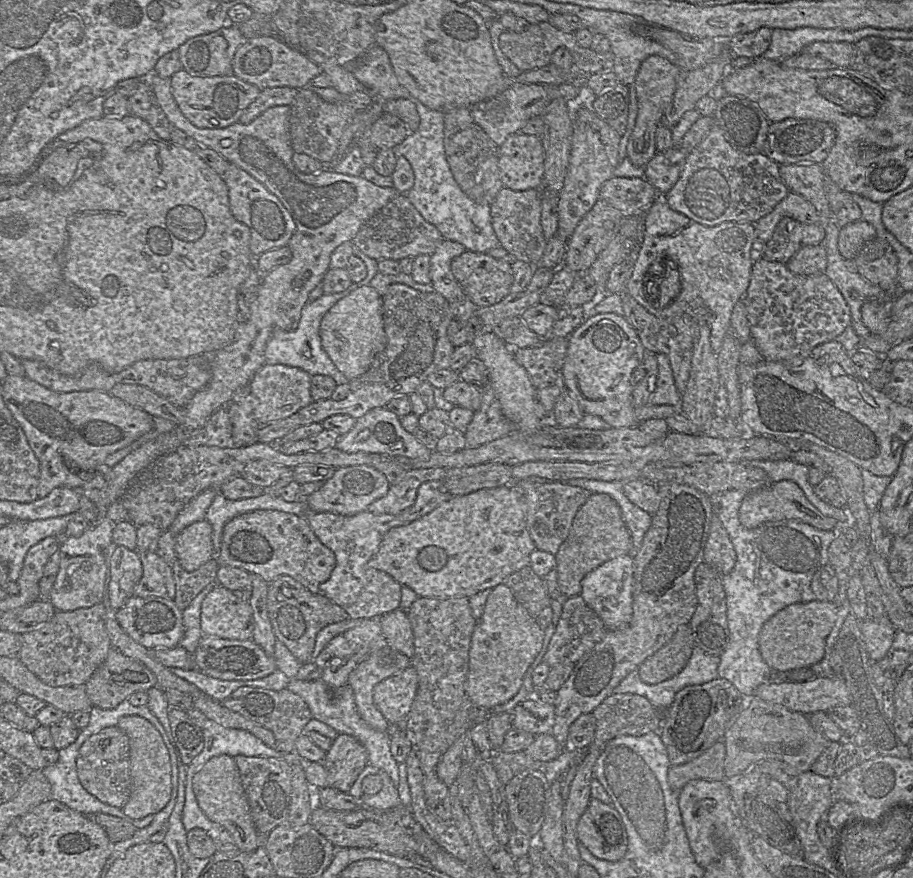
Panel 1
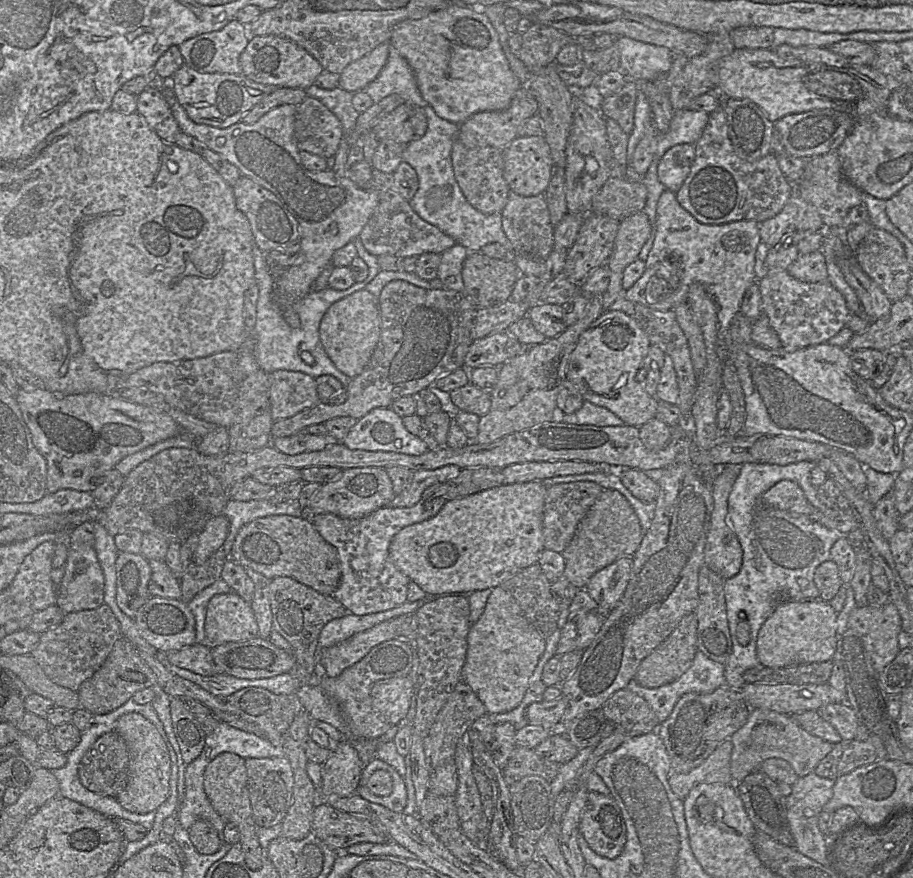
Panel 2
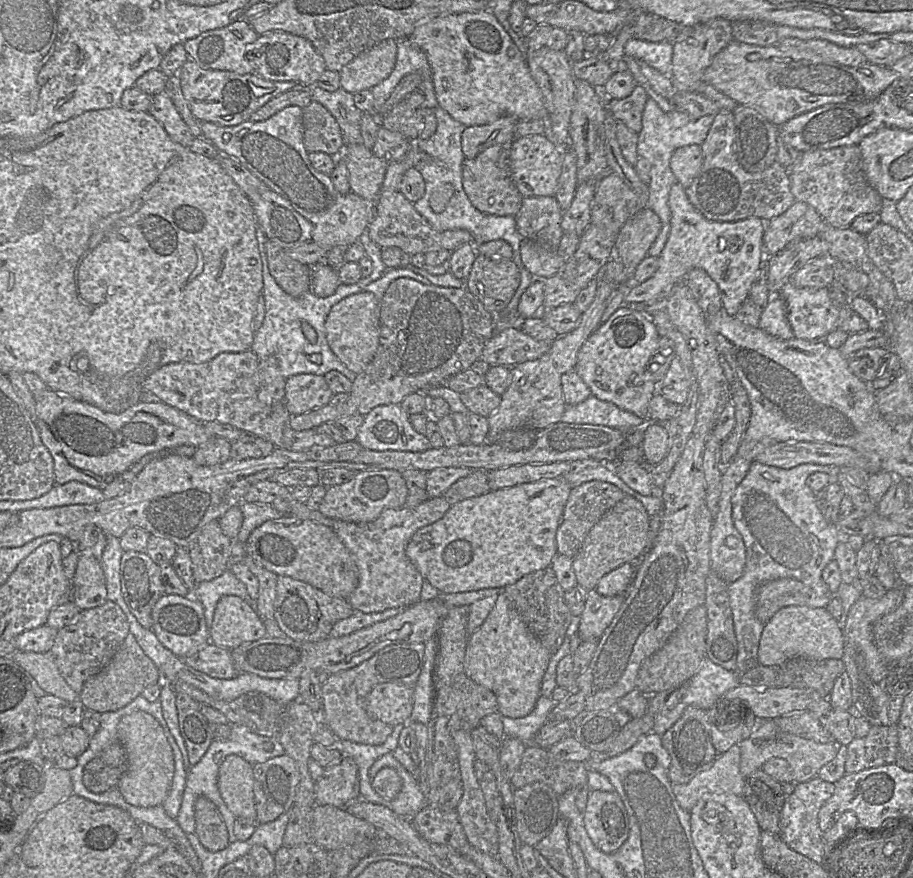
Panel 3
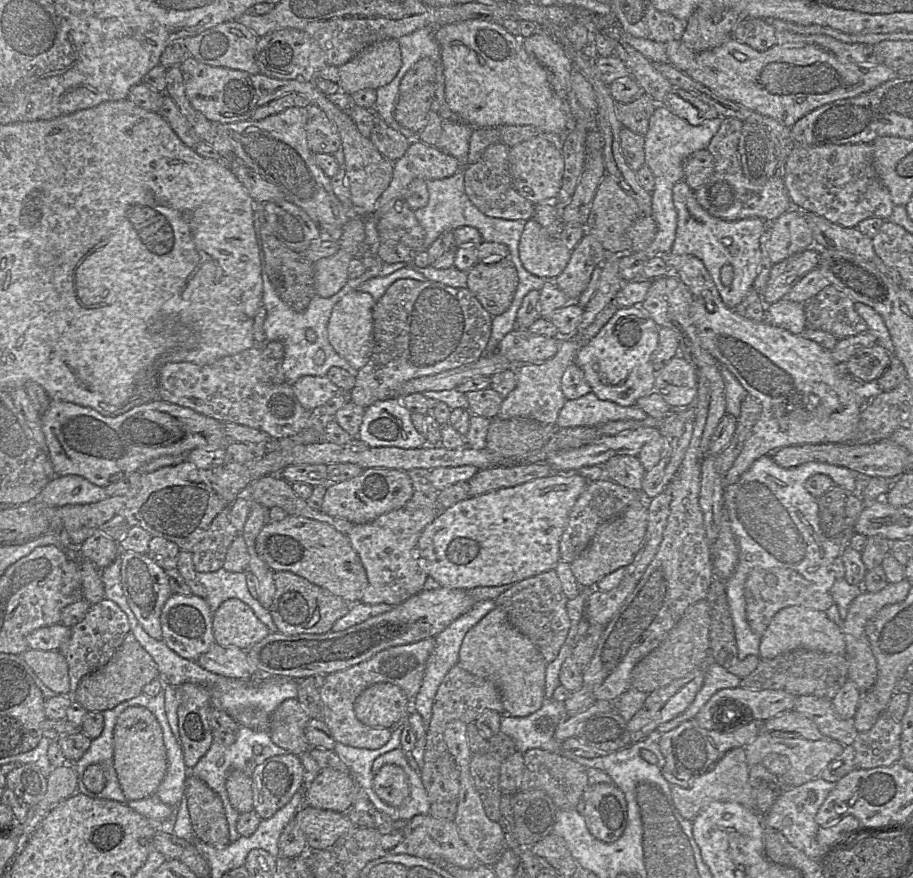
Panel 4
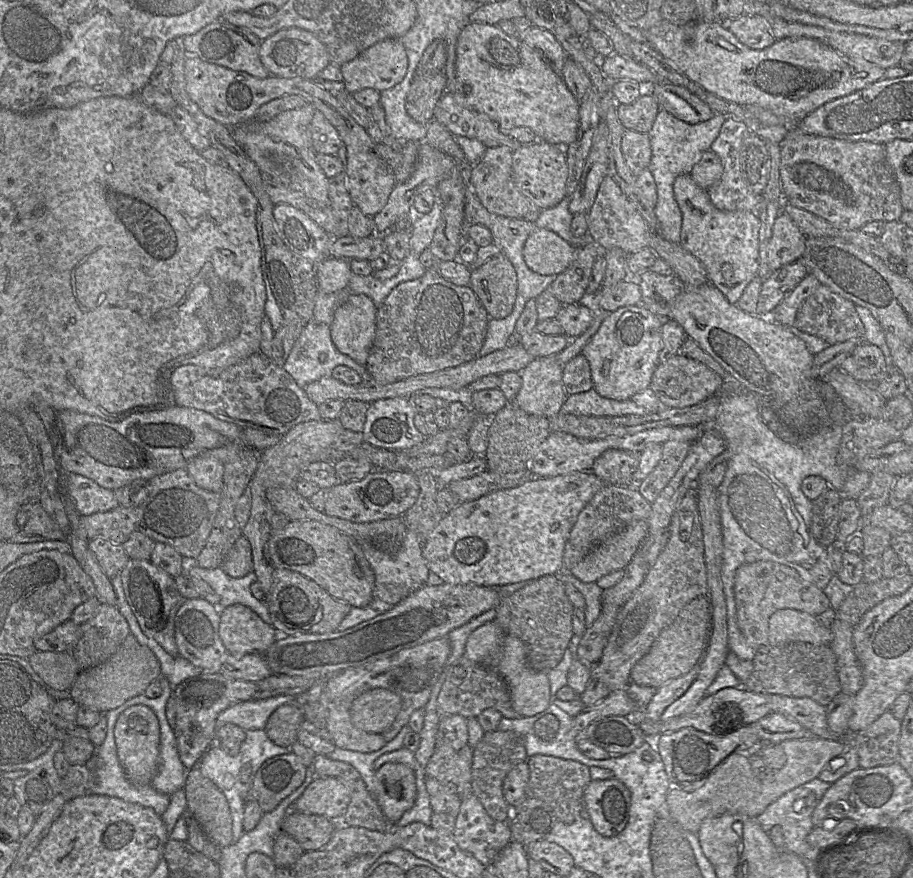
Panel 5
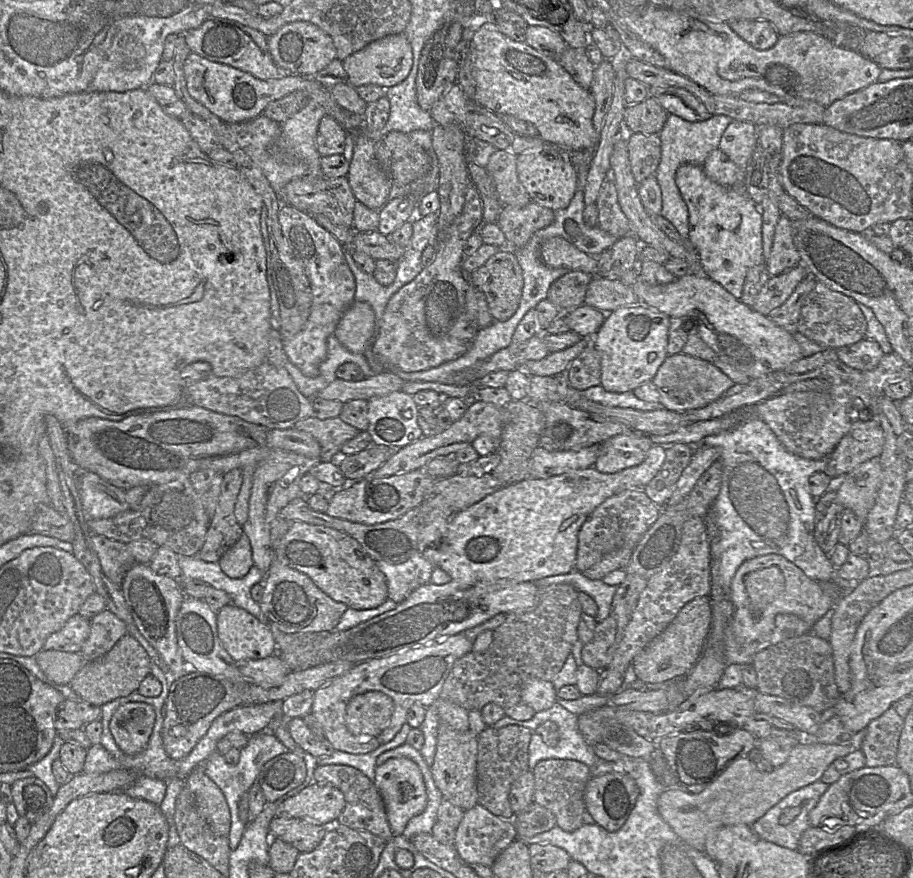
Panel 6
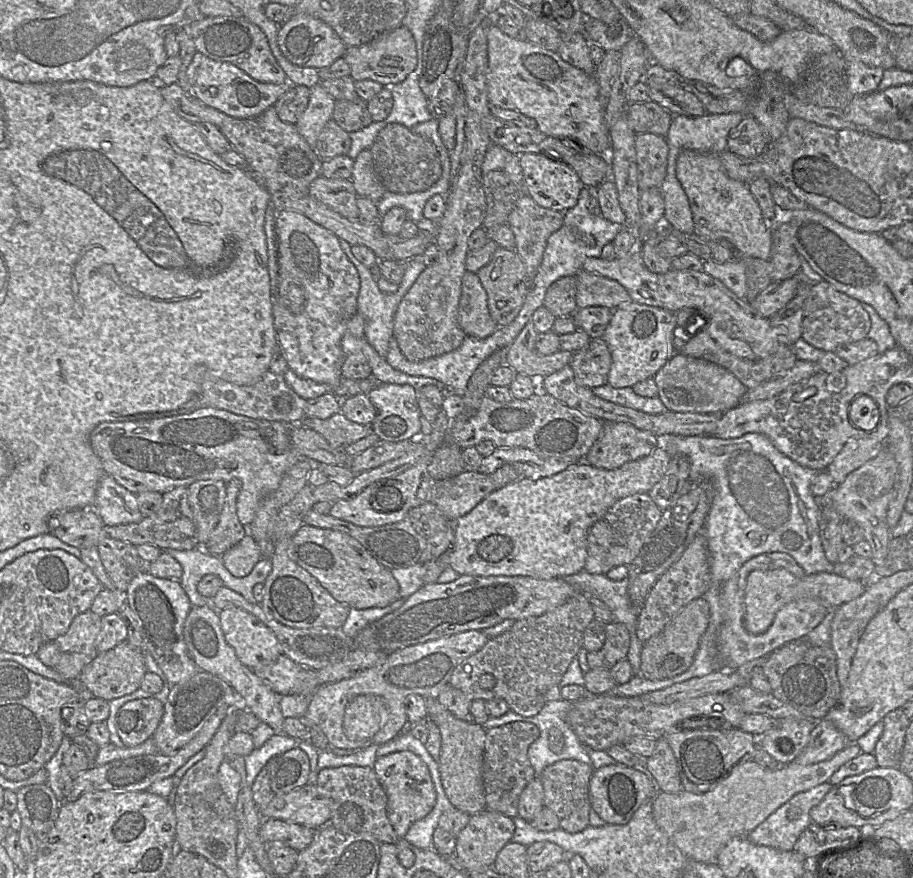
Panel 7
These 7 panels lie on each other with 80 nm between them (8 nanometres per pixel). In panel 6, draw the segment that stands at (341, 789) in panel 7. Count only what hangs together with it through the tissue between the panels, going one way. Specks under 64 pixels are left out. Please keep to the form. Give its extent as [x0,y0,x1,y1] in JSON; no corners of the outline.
[314,765,394,841]

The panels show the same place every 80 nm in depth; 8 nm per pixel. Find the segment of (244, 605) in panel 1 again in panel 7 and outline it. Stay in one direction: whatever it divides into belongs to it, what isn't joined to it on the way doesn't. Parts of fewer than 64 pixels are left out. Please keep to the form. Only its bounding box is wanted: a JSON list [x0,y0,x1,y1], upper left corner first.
[219,608,283,668]

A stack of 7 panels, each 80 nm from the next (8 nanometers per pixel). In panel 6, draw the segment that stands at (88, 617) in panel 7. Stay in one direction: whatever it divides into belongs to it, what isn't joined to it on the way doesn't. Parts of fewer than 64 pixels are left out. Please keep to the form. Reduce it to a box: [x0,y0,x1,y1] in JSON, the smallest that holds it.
[44,614,90,652]

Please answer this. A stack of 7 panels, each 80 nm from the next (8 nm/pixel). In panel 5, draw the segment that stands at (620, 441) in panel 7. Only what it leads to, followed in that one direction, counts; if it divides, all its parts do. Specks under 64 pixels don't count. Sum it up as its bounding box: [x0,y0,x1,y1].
[591,449,639,486]

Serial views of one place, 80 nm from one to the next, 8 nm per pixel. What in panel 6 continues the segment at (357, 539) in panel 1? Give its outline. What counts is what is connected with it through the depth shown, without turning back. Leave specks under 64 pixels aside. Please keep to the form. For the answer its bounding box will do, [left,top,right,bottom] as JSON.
[376,552,434,604]

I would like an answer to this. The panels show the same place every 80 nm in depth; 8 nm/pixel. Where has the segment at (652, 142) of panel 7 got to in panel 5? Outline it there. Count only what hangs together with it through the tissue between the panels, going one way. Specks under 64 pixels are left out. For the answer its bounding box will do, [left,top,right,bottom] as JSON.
[621,129,652,176]

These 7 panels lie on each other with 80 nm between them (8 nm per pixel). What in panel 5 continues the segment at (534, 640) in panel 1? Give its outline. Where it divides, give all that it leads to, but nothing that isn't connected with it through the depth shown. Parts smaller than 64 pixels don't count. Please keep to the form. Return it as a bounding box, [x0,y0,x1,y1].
[462,621,550,717]

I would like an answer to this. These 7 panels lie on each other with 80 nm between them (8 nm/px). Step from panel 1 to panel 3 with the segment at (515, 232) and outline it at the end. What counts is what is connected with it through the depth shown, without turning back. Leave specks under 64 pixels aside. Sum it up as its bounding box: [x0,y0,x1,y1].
[514,196,563,249]

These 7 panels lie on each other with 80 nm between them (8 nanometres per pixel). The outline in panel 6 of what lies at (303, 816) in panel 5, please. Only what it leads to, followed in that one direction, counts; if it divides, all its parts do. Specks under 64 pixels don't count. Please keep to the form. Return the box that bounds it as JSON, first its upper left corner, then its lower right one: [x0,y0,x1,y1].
[270,816,326,853]

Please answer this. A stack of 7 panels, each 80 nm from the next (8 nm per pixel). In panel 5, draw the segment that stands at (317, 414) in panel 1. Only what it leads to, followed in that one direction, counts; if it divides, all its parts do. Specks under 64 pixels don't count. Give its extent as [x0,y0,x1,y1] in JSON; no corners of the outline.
[365,266,490,384]

